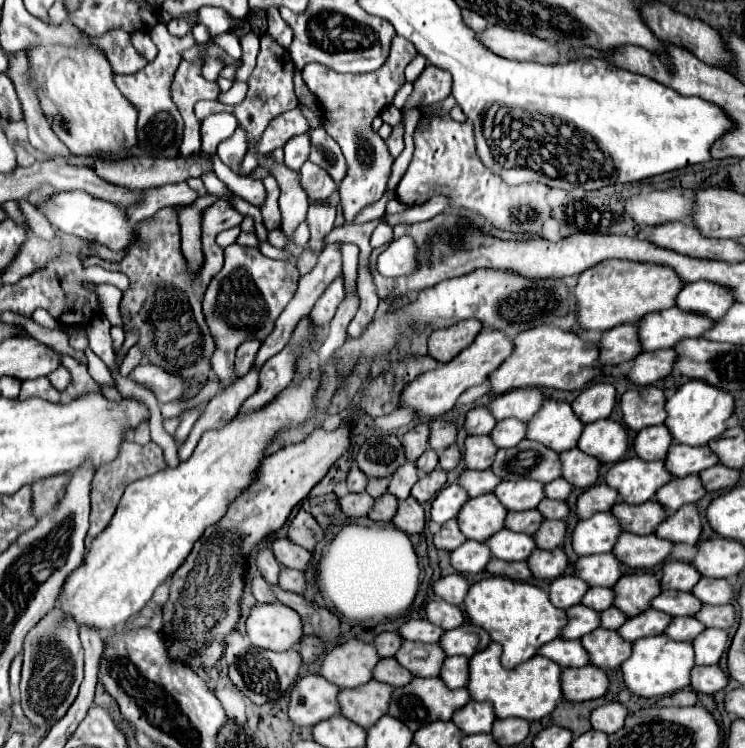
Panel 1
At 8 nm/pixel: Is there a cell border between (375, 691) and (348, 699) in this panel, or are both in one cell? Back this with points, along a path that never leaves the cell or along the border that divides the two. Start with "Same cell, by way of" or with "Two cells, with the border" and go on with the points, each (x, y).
Same cell, by way of (359, 696)

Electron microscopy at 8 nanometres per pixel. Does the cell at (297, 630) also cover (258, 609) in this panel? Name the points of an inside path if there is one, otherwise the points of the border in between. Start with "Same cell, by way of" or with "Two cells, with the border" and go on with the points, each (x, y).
Same cell, by way of (277, 614)

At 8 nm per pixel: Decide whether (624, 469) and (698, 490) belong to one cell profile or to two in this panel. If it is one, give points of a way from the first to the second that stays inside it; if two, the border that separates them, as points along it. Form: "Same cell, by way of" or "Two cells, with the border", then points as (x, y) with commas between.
Two cells, with the border (654, 499), (655, 494), (659, 491), (659, 488), (667, 484), (667, 482), (669, 482), (669, 480), (671, 480), (672, 477)

